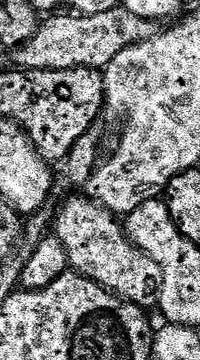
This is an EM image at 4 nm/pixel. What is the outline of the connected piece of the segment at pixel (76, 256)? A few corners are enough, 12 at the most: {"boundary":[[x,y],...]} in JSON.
{"boundary":[[81,195],[54,217],[68,264],[140,309],[162,267],[117,214]]}

